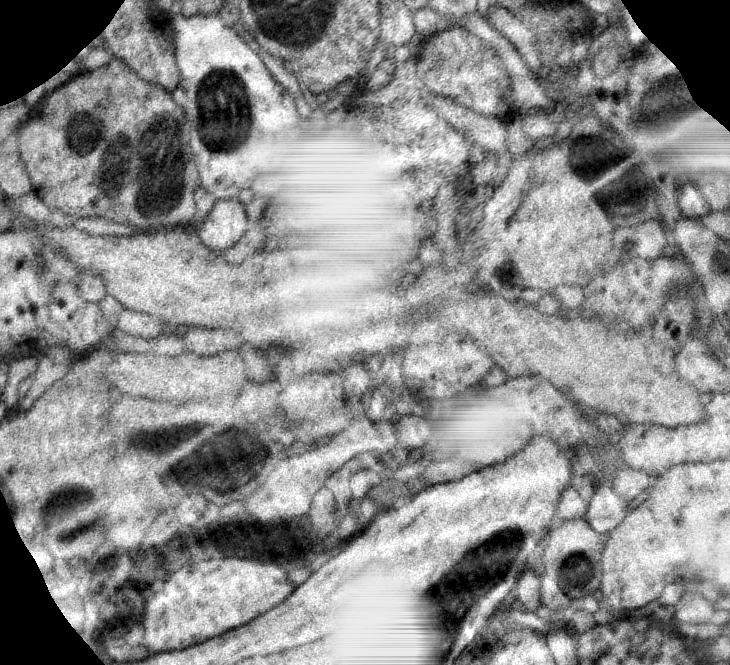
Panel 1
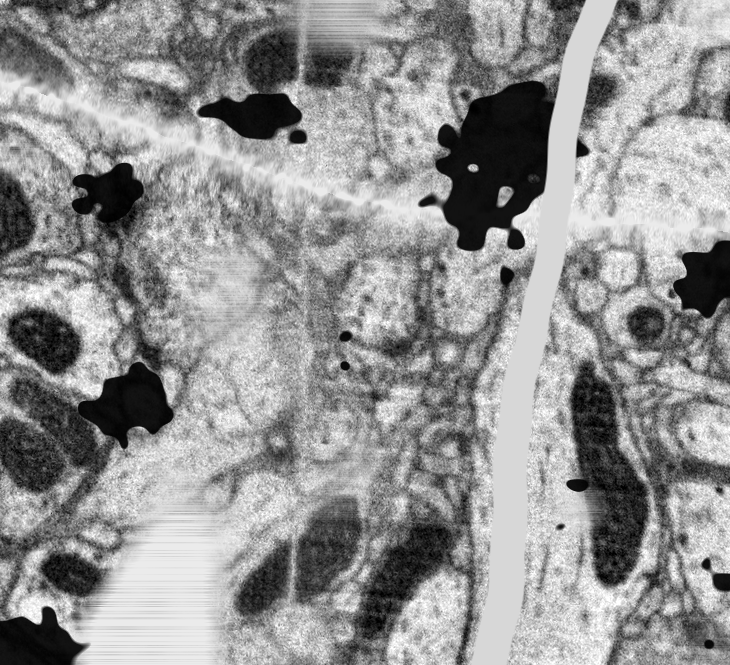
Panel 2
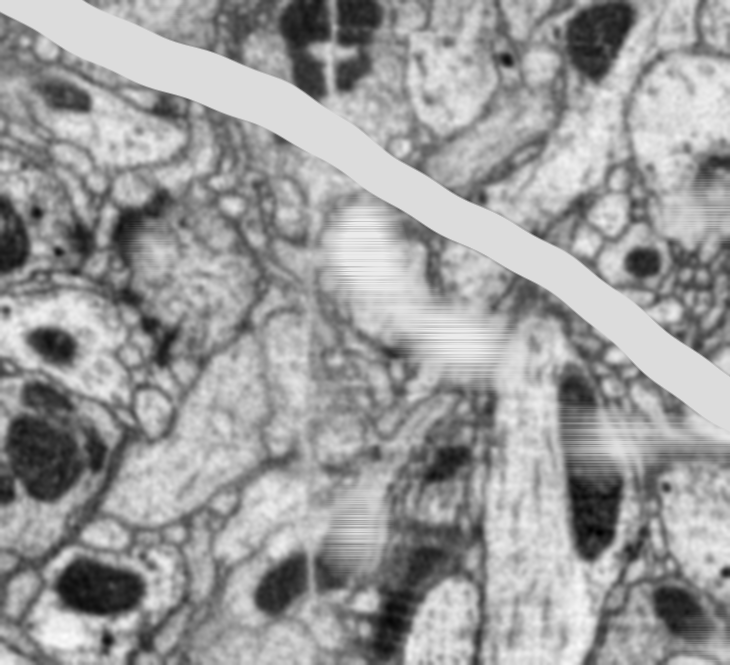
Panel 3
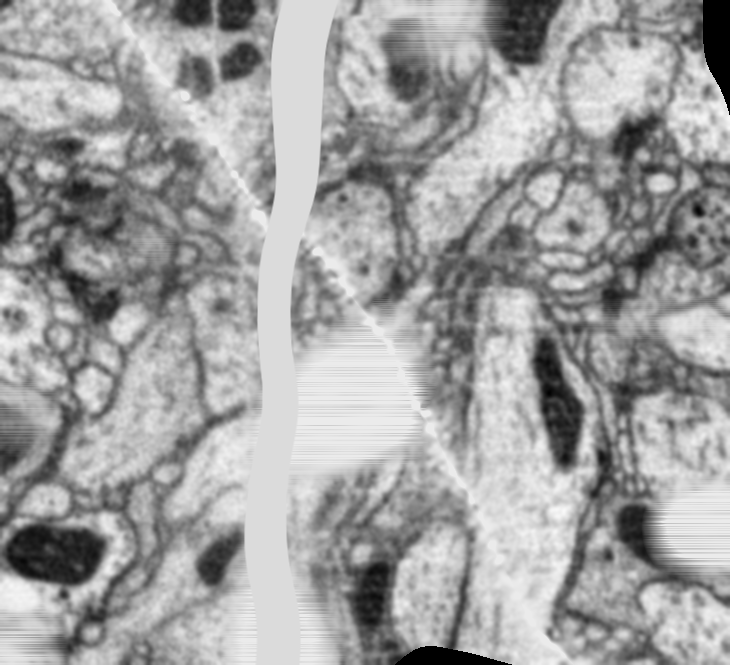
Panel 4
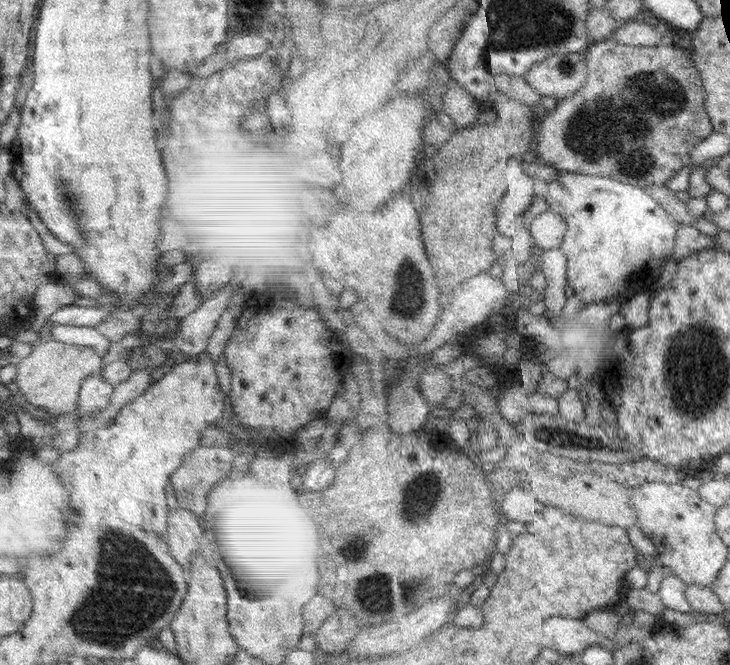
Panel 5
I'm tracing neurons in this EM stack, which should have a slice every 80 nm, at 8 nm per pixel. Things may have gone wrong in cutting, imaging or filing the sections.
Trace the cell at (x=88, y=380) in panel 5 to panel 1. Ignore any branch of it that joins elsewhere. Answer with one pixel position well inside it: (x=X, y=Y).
(x=606, y=511)

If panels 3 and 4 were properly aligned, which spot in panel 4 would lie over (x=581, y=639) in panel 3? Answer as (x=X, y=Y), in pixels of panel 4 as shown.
(x=557, y=564)

